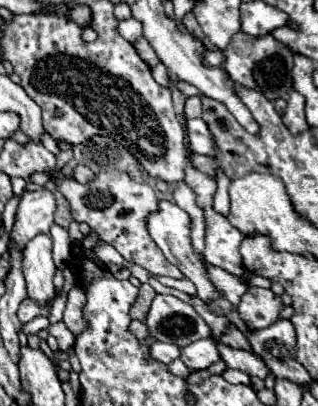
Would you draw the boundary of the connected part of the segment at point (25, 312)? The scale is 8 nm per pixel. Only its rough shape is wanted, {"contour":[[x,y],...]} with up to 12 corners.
{"contour":[[26,298],[18,308],[22,324],[36,316],[50,316],[50,304],[38,306],[32,298]]}

